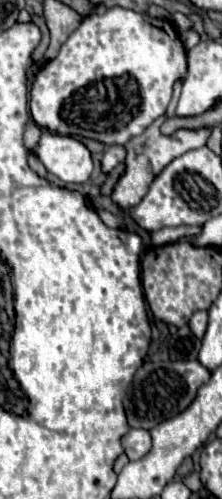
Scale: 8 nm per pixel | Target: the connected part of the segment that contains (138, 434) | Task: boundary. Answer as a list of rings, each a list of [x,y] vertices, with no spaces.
[[[130,428],[124,436],[122,436],[122,446],[124,446],[124,454],[130,460],[138,460],[142,458],[146,452],[150,452],[152,448],[152,440],[150,434],[142,428]]]

